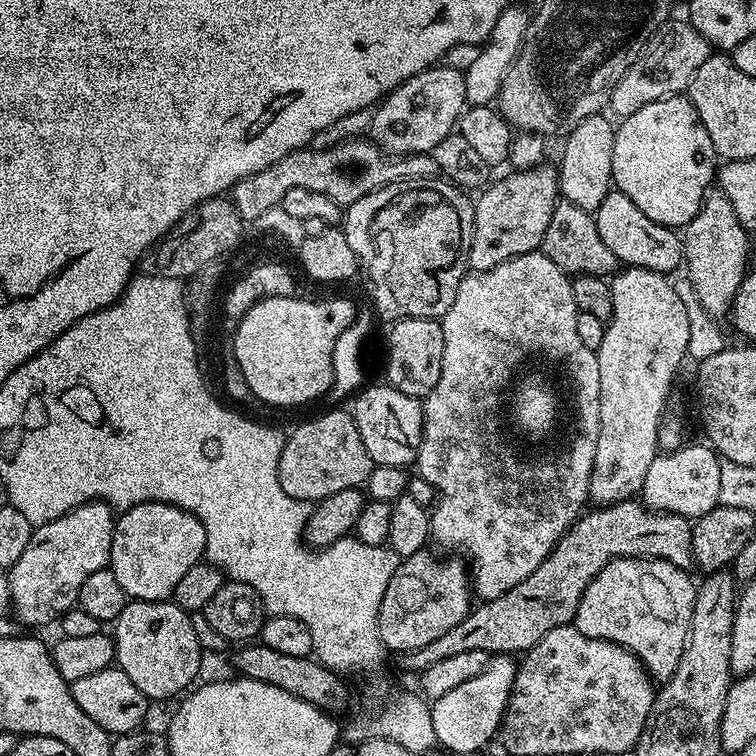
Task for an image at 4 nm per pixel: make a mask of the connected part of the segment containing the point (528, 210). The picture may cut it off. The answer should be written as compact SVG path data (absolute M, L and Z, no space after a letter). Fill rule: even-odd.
M541 162L535 167L510 172L501 180L493 179L477 195L481 196L475 197L474 230L468 251L468 268L473 272L485 272L504 260L535 252L544 243L546 226L550 226L560 196L559 171L548 162Z

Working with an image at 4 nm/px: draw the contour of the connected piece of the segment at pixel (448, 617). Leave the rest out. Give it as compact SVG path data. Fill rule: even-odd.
M425 550L403 557L400 568L394 570L394 578L390 578L390 586L386 586L386 594L382 594L382 606L378 610L378 630L380 641L389 653L403 654L422 646L430 646L434 638L442 638L442 634L454 630L454 626L458 626L458 622L462 622L462 618L466 618L474 607L474 585L465 561L460 558L439 560L430 553L431 551Z

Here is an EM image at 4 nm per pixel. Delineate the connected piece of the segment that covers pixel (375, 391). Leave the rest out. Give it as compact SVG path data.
M387 382L367 388L357 391L350 405L352 421L358 426L358 434L362 434L362 446L366 446L366 454L370 454L373 465L399 468L411 465L420 452L424 433L423 403L410 394L402 394L402 390Z

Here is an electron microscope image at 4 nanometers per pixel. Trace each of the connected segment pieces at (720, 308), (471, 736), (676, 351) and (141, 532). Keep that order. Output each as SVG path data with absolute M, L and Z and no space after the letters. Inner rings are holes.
M722 194L705 196L698 214L682 229L682 264L685 269L688 267L686 279L694 286L694 294L700 305L713 318L727 317L732 311L738 286L742 286L750 268L748 240L749 233L745 232L744 227L738 222L730 202Z
M493 655L482 674L470 678L470 682L462 682L462 686L454 686L450 694L442 694L442 698L431 701L436 743L441 749L476 752L479 748L480 751L487 749L493 743L500 725L504 723L504 712L508 709L517 667L517 661L511 655Z
M625 267L611 277L610 283L612 316L606 322L602 346L595 349L602 394L598 450L594 450L594 468L590 470L588 498L596 506L633 499L646 482L646 470L650 470L650 462L654 462L658 454L659 428L666 416L664 403L668 400L668 390L676 376L676 367L688 356L690 342L690 322L686 319L686 306L682 306L675 283L665 273Z
M146 502L135 504L132 508L123 509L122 514L115 517L116 529L110 546L108 567L114 578L124 587L124 593L129 598L168 598L172 595L172 588L190 570L190 566L201 563L205 559L206 530L202 522L192 512L182 510L173 504L162 502Z

